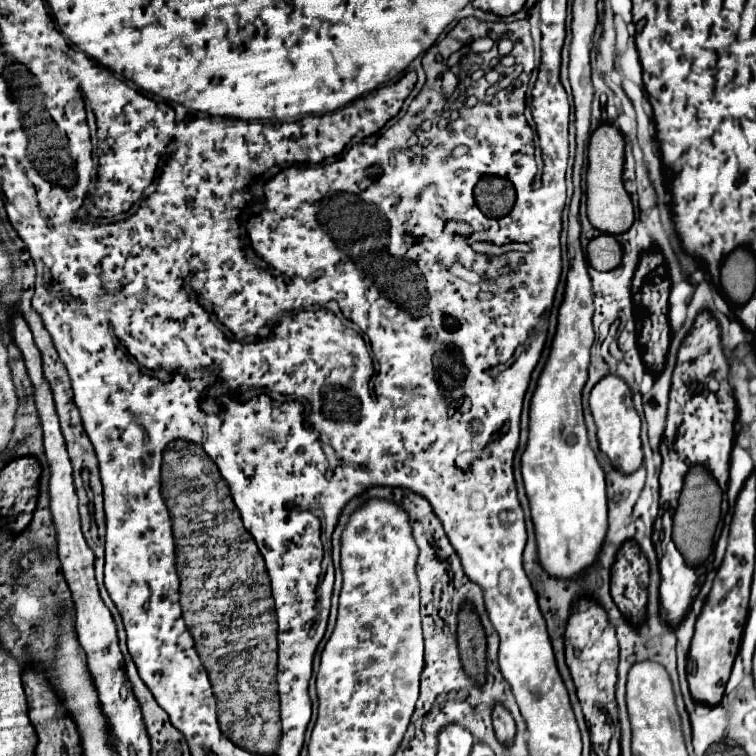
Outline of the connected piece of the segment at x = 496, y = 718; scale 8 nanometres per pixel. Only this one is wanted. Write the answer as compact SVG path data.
M499 702L493 706L493 726L495 726L495 734L497 734L499 742L511 744L511 740L515 738L515 720L507 712L507 708Z

